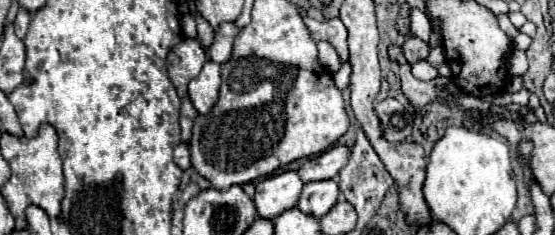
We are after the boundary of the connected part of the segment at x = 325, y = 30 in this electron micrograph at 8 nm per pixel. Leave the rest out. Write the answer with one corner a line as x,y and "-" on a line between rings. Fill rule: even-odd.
339,17
329,19
323,23
314,23
313,19
310,18
312,22
308,22
306,26
308,26
308,29
310,30
311,36
314,36
316,38
316,42
318,41
328,41
332,44
332,46
335,48
335,50
338,52
338,55
340,56
341,62
345,63
349,59
349,50
348,50
348,44
347,44
347,36
348,32
342,21

